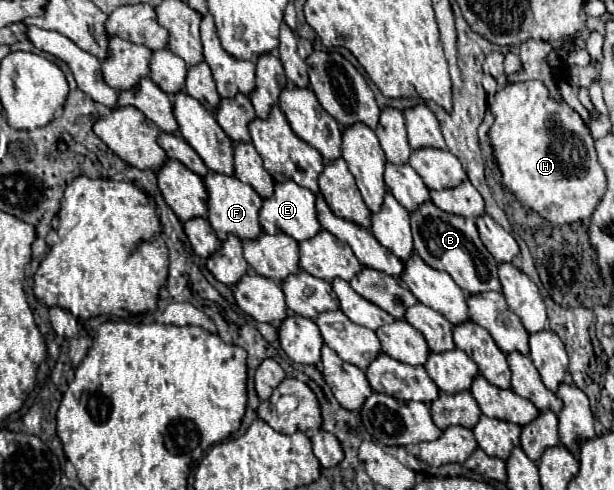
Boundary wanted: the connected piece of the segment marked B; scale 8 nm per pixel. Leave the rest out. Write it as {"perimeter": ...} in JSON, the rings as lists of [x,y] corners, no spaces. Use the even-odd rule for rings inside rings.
{"perimeter":[[[428,200],[420,204],[416,212],[410,212],[410,226],[412,226],[416,254],[432,268],[446,270],[462,290],[466,290],[468,294],[478,294],[484,290],[498,290],[498,292],[502,290],[498,280],[496,260],[482,244],[478,236],[478,228],[472,218],[448,214],[436,208],[436,204]]]}

